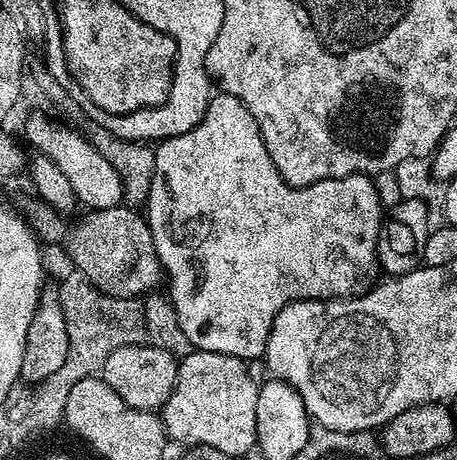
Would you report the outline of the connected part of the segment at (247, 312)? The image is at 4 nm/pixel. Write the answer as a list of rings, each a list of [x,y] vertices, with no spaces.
[[[218,92],[209,102],[207,115],[203,115],[199,127],[195,127],[190,133],[175,135],[160,142],[156,146],[156,152],[154,178],[151,179],[147,202],[147,220],[151,227],[151,239],[155,239],[155,255],[159,255],[159,263],[167,285],[169,281],[167,300],[178,317],[179,327],[193,344],[194,350],[230,353],[246,363],[256,362],[264,358],[269,332],[283,307],[287,307],[293,301],[332,301],[360,297],[362,293],[369,292],[378,284],[377,240],[381,234],[383,208],[379,195],[376,194],[376,183],[372,176],[356,173],[339,179],[311,183],[298,189],[287,184],[279,175],[275,163],[271,163],[271,155],[267,155],[267,147],[261,138],[255,115],[251,115],[251,111],[238,97],[222,92]]]

